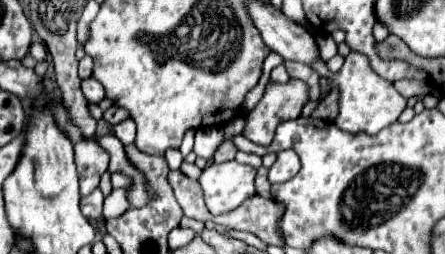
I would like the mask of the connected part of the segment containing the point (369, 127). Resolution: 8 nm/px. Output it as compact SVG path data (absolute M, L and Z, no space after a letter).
M351 51L336 75L328 73L328 69L324 67L322 61L310 63L310 67L314 67L320 75L328 77L332 81L330 87L338 87L340 89L340 113L338 113L338 117L336 117L334 123L342 131L374 135L380 129L392 125L400 117L400 113L404 111L404 107L406 107L406 99L394 89L394 85L390 81L378 77L370 69L368 59L364 55L358 55L358 53Z

